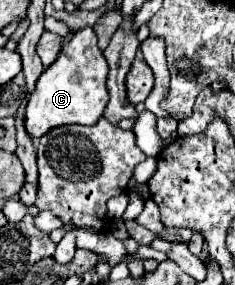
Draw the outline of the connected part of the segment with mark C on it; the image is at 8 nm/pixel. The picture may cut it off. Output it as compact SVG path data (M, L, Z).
M83 28L75 32L75 36L63 46L59 58L49 68L45 68L43 76L35 84L35 90L27 98L25 106L27 134L35 140L57 126L97 124L109 100L109 92L105 92L105 76L107 64L103 52L97 46L97 36L93 28Z

